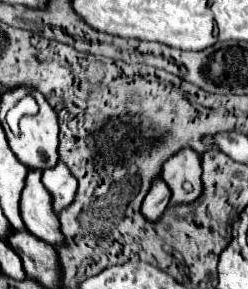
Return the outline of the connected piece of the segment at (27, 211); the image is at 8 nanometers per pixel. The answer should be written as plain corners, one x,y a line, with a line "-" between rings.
28,171
26,187
22,191
22,219
26,229
44,243
50,243
52,247
62,247
66,243
58,215
50,207
50,193
42,187
40,171

